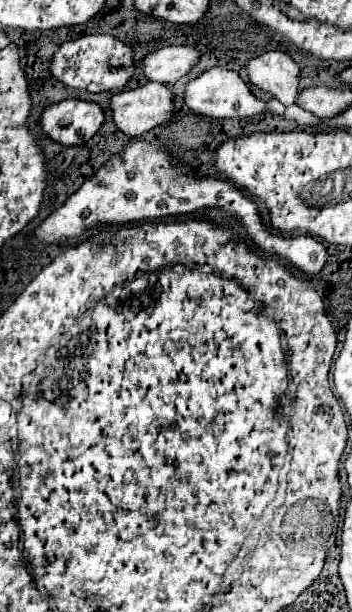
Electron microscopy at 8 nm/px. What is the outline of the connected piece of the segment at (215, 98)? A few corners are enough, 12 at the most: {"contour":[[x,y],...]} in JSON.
{"contour":[[210,68],[186,86],[190,110],[246,118],[282,104],[256,98],[234,70]]}

